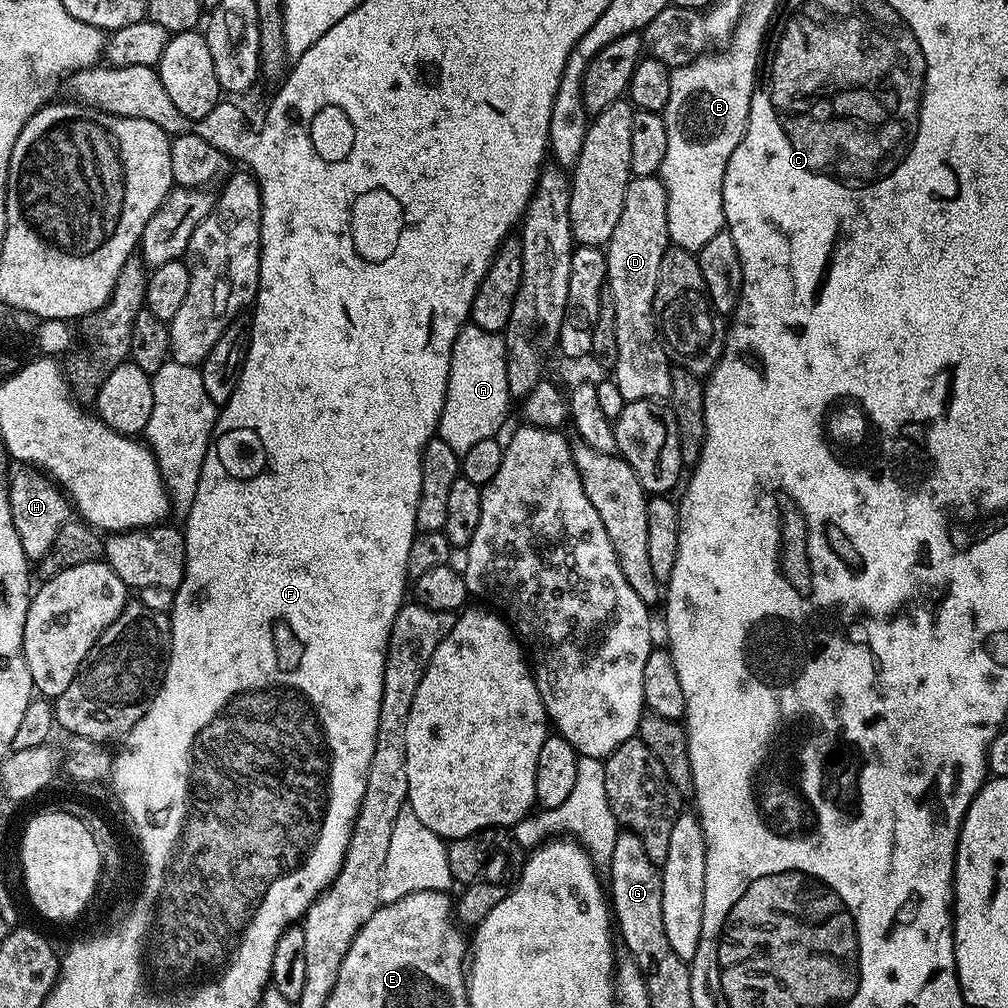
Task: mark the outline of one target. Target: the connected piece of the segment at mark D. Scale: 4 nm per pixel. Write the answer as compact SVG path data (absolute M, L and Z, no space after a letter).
M659 175L632 176L626 186L622 214L618 214L618 226L614 226L614 234L606 245L607 286L614 296L614 323L618 338L618 362L614 369L614 379L618 390L622 390L625 402L664 402L671 394L673 369L667 351L658 339L656 318L652 314L662 254L670 247L667 205L668 192Z

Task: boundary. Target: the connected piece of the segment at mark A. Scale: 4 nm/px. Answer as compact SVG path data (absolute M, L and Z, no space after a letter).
M467 323L458 334L450 358L450 378L446 386L446 402L442 406L438 439L462 457L466 450L483 440L491 440L508 416L508 379L506 378L506 346L501 333L482 330Z

